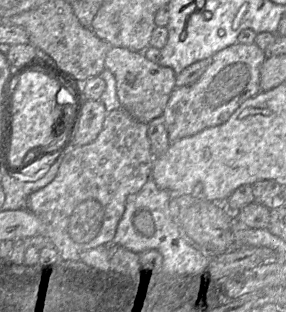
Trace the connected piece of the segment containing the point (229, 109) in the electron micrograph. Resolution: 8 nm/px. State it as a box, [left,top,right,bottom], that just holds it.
[162,43,265,144]

